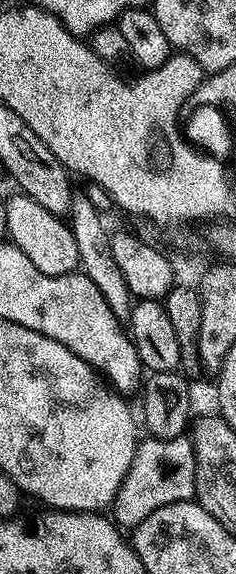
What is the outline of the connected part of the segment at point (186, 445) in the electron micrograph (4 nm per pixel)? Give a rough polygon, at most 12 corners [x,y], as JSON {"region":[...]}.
{"region":[[184,434],[136,443],[109,509],[134,530],[161,506],[195,500]]}

